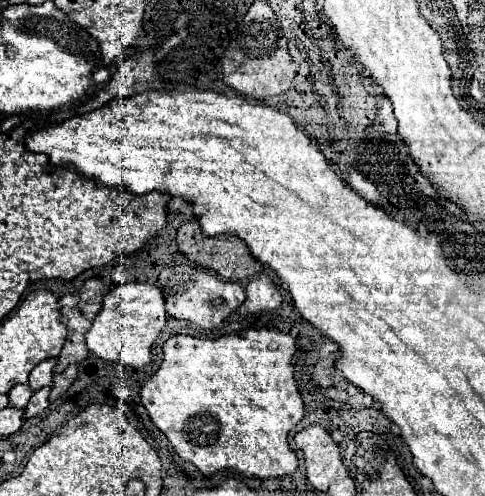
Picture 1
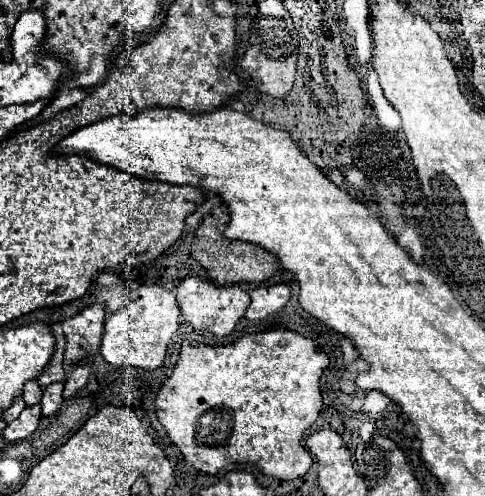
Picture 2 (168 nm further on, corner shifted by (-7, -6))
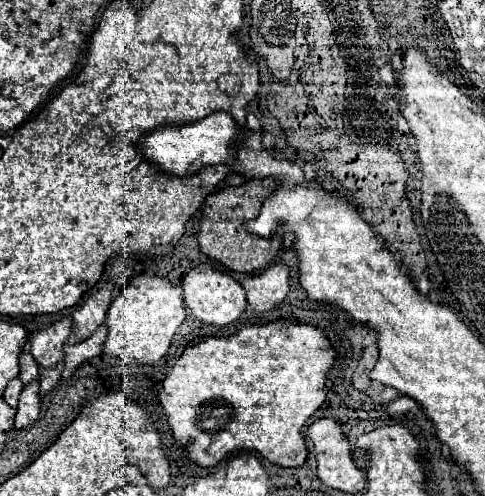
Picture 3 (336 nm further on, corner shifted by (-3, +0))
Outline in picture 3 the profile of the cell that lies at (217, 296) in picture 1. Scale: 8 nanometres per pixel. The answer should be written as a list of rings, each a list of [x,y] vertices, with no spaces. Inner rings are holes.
[[[196,267],[182,279],[182,291],[184,291],[184,305],[196,315],[200,321],[210,325],[228,325],[236,321],[244,307],[246,307],[246,293],[244,287],[240,287],[238,281],[234,281],[228,275],[222,275],[208,267]]]

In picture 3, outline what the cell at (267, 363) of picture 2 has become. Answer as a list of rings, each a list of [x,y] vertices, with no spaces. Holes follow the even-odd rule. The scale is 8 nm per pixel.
[[[278,319],[262,325],[248,325],[230,337],[206,337],[180,355],[162,381],[158,395],[168,415],[174,439],[186,449],[188,459],[200,467],[214,467],[236,449],[260,453],[274,465],[300,467],[306,461],[302,425],[326,399],[326,373],[334,365],[334,349],[320,329]]]

